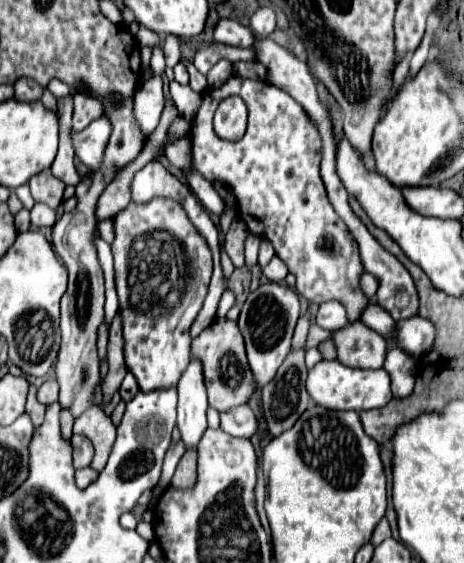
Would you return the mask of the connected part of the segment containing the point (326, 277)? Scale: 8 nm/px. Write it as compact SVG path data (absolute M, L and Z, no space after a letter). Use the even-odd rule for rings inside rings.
M232 75L222 87L204 93L204 101L192 123L190 135L192 159L198 173L202 173L202 177L206 177L208 181L222 181L234 189L240 217L248 225L248 231L268 239L274 245L276 255L286 263L290 273L296 275L296 291L316 305L332 299L340 301L348 311L348 319L356 321L358 311L362 311L362 307L366 307L368 303L368 297L362 295L358 285L360 275L364 273L358 259L358 245L354 243L350 231L346 231L346 225L338 219L338 215L334 215L334 209L330 207L326 189L322 187L322 179L318 175L320 135L310 123L310 119L306 119L302 107L290 95L266 83L264 79L244 79ZM230 95L242 97L248 107L248 129L244 139L236 143L220 139L212 129L212 117L216 107Z

